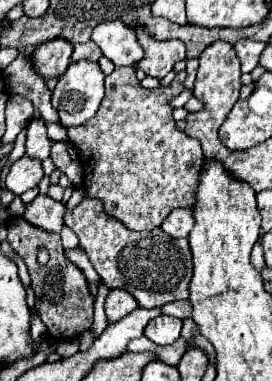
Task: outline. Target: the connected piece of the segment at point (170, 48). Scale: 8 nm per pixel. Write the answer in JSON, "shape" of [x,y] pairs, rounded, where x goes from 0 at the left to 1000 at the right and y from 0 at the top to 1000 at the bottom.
{"shape":[[[489,76],[511,118],[533,129],[533,150],[496,165],[496,181],[526,181],[555,202],[599,207],[651,160],[680,155],[680,113],[651,102],[585,108],[540,76]]]}

